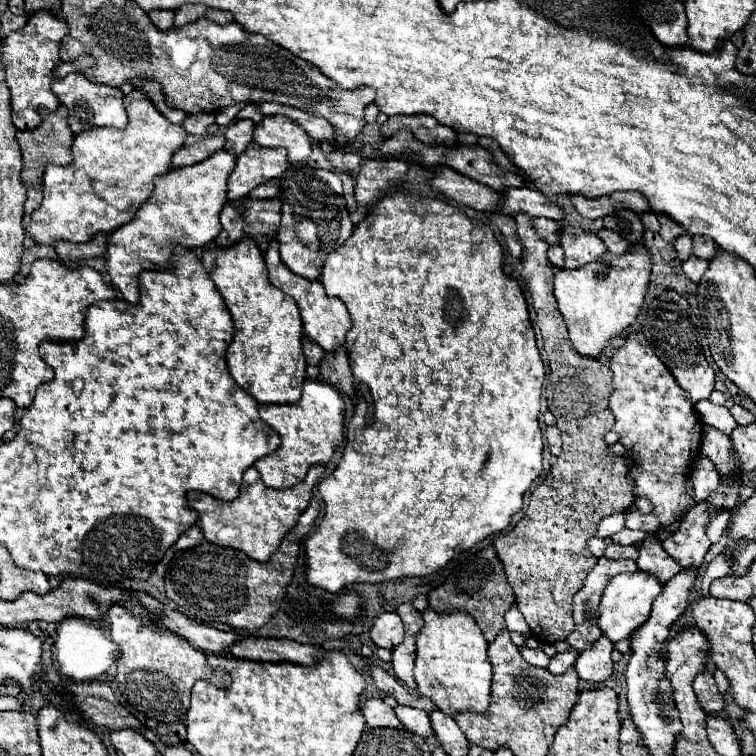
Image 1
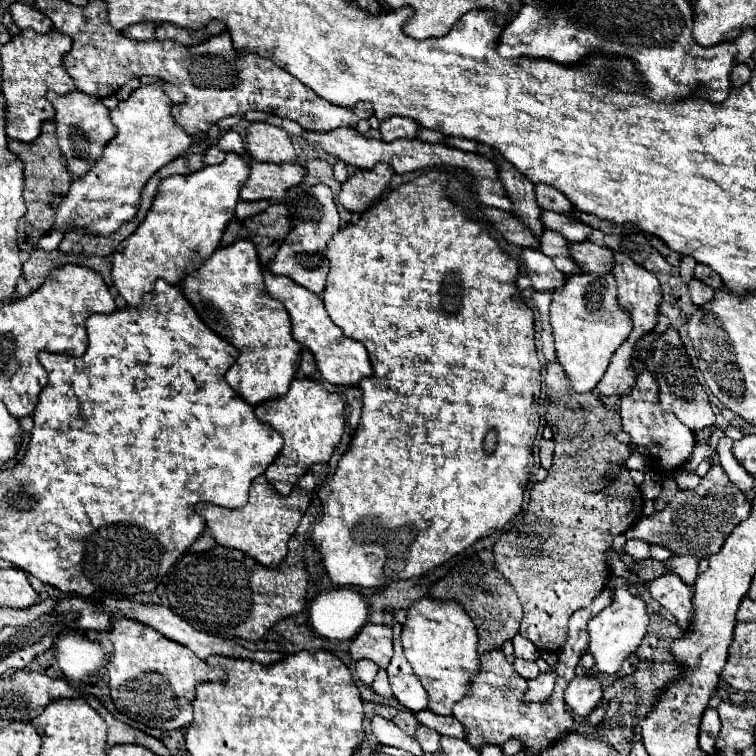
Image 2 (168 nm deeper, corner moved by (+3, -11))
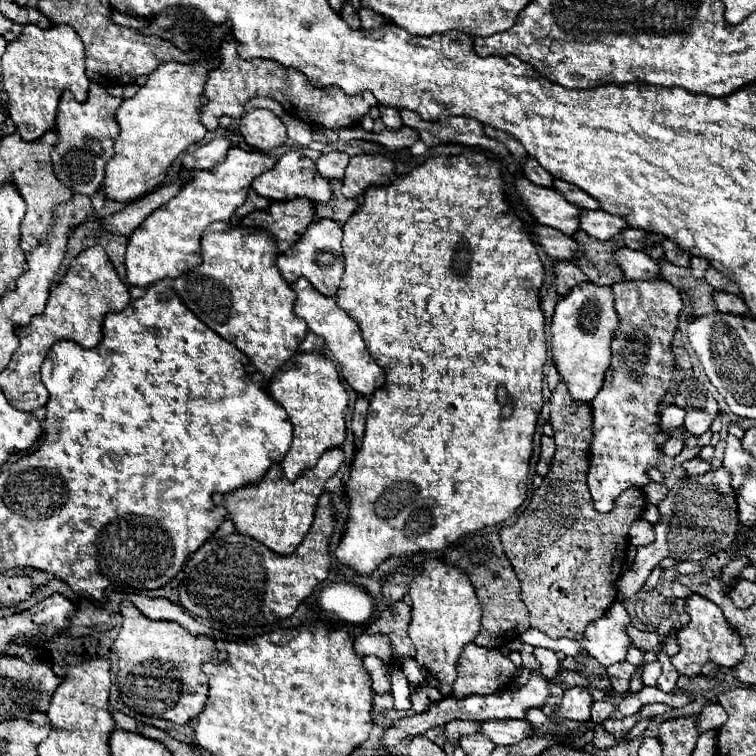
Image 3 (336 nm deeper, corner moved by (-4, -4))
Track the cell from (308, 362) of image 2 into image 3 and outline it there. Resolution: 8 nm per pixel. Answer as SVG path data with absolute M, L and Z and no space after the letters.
M309 332L301 344L301 352L323 352L323 350L325 350L323 340L319 336L315 336L313 332Z

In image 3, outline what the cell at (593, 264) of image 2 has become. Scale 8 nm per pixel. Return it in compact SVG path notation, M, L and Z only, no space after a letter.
M617 248L613 252L613 258L627 280L649 280L651 276L661 274L657 262L643 252L635 252L631 248Z

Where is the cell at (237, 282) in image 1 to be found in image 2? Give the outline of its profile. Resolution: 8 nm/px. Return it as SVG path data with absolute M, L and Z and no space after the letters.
M246 239L232 247L218 247L196 271L182 281L182 293L196 309L200 319L224 341L240 351L236 363L228 369L226 381L250 405L258 405L288 391L298 369L300 343L292 339L290 317L284 305L264 289L262 265L256 247Z

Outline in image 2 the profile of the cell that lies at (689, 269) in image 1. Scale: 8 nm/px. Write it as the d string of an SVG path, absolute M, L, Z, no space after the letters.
M692 279L690 281L690 297L698 307L702 307L706 301L714 299L714 289L708 287L706 283L698 281L698 279Z

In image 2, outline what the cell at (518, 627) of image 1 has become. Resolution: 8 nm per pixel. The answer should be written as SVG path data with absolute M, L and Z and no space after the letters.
M516 635L516 637L512 639L512 643L514 643L514 655L516 655L516 657L522 657L522 659L526 659L526 661L536 661L536 659L540 659L540 651L538 651L536 645L534 645L532 641L528 641L526 637Z

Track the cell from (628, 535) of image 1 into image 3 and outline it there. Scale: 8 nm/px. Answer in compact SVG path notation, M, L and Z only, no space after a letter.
M637 520L629 530L629 544L633 546L649 546L655 540L655 532L647 520Z

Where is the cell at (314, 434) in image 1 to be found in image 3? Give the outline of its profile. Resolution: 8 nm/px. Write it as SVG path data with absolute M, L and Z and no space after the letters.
M299 352L289 358L273 374L267 392L287 410L289 422L293 424L293 444L285 454L281 468L289 480L295 480L305 468L315 466L323 452L343 444L349 396L341 384L335 364L317 352Z

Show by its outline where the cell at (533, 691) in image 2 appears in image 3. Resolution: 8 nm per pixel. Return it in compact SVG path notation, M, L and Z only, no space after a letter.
M533 672L529 682L523 684L521 688L517 688L517 690L505 690L505 692L497 692L497 694L491 694L491 696L467 696L463 700L449 696L449 698L443 698L443 700L431 704L421 714L415 714L415 716L409 716L409 718L401 718L401 720L397 720L393 724L393 728L389 728L385 732L385 744L387 746L395 746L405 736L425 734L429 728L443 726L443 724L447 724L451 720L477 720L477 722L499 720L499 718L517 718L517 720L523 720L529 708L541 708L541 706L545 706L549 702L549 698L551 698L551 684L549 684L549 680L545 680L541 674Z

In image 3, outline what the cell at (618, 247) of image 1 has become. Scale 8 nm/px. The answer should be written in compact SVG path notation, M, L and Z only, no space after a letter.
M665 278L651 280L621 280L611 286L615 292L615 310L619 314L621 326L613 338L611 366L605 372L605 382L599 394L593 398L593 444L587 484L593 496L593 506L599 512L609 512L615 498L631 486L645 486L649 480L647 470L659 466L659 446L669 438L657 428L659 422L659 402L665 398L673 380L675 358L671 354L671 340L677 330L677 318L683 308L679 292Z

